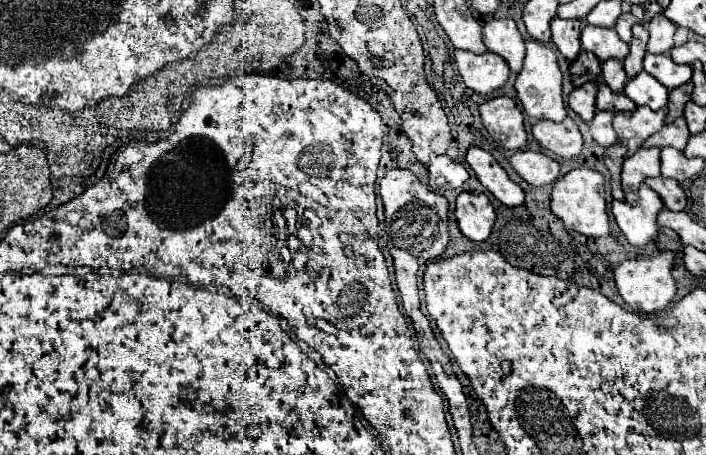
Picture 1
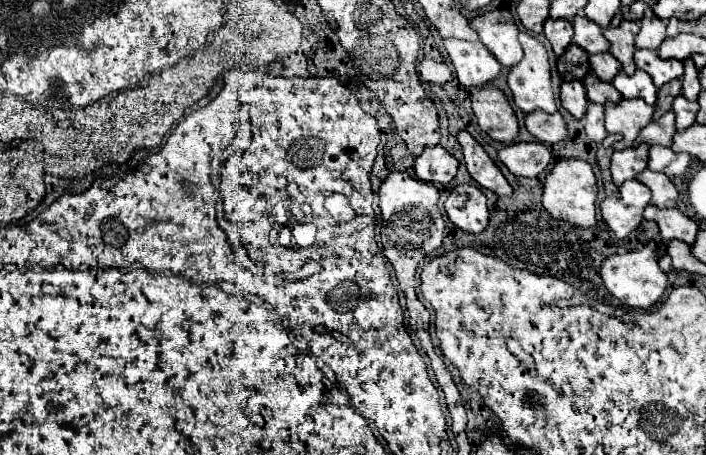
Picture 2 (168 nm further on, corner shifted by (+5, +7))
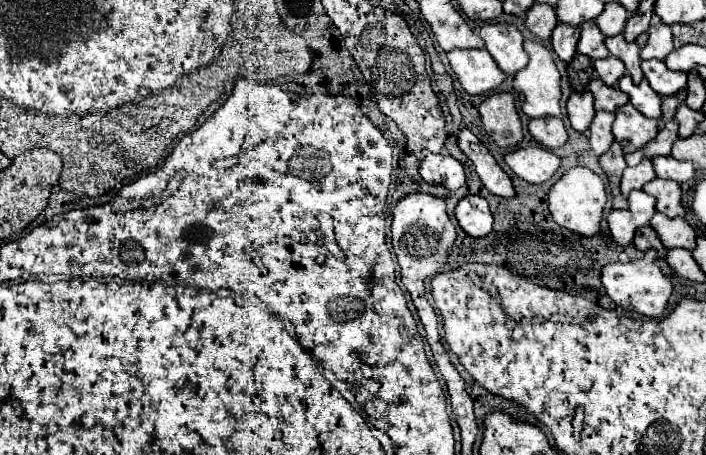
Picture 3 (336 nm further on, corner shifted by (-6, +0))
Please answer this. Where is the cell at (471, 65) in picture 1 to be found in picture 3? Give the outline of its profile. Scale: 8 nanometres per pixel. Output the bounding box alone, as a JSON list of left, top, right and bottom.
[448,49,504,95]

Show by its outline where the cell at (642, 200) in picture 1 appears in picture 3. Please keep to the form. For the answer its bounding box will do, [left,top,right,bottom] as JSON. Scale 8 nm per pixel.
[606,191,656,245]

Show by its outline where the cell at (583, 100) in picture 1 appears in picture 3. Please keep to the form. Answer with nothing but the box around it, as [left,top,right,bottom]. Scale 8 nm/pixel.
[566,91,596,133]

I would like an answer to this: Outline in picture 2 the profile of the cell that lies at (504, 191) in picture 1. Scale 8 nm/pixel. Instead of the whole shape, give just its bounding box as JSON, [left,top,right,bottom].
[457,130,513,196]

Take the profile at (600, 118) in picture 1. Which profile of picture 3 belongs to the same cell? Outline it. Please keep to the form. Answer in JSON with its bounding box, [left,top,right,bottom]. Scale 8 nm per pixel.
[588,111,614,155]

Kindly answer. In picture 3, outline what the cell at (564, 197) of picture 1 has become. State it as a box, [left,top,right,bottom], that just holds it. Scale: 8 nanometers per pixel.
[548,167,606,237]

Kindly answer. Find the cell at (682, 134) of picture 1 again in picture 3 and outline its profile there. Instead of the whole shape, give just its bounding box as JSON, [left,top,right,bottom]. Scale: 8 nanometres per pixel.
[642,119,678,157]

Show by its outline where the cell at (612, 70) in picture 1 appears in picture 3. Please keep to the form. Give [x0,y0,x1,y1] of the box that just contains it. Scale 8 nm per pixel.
[594,57,626,87]

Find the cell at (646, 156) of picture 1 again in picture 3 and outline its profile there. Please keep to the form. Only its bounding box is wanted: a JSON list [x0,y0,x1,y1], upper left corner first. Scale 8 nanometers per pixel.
[622,157,656,197]

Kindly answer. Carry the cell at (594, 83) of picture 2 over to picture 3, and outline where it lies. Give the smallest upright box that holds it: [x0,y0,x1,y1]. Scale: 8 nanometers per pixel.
[588,79,630,111]

